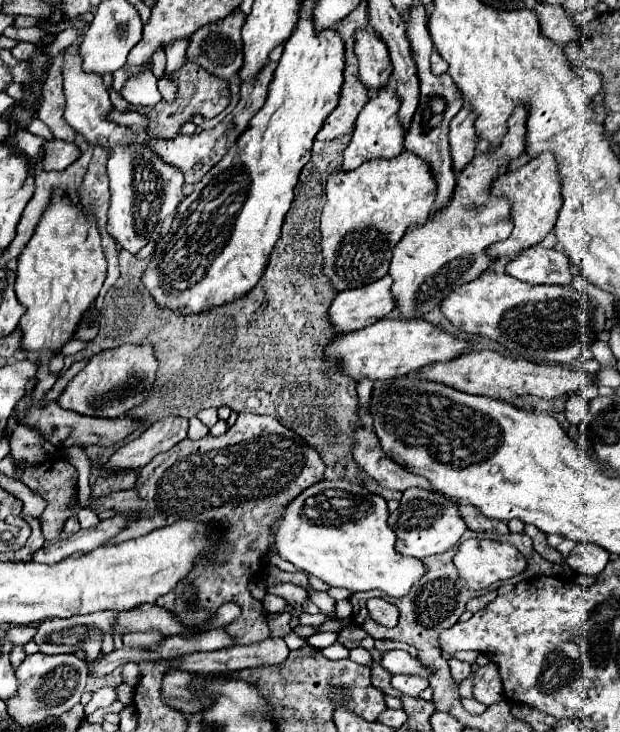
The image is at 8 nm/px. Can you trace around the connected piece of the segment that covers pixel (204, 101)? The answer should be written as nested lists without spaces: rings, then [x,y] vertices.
[[[187,61],[185,69],[173,71],[173,79],[177,81],[177,95],[175,95],[173,101],[161,99],[153,107],[129,105],[129,111],[137,111],[139,115],[149,117],[149,125],[147,125],[149,135],[155,133],[159,139],[177,137],[181,133],[181,127],[187,121],[191,121],[195,115],[211,119],[211,117],[217,117],[229,105],[231,95],[229,95],[229,89],[227,89],[227,81],[223,81],[221,77],[215,77],[213,73],[207,73],[203,67],[195,65],[195,61]]]

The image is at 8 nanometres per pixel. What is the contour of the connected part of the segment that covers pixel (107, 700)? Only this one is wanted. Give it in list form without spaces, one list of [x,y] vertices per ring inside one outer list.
[[[103,687],[103,689],[99,689],[93,697],[91,697],[91,701],[85,705],[85,713],[93,713],[93,711],[97,711],[97,709],[101,709],[101,707],[109,707],[109,705],[113,705],[117,701],[117,691],[115,691],[115,687]]]

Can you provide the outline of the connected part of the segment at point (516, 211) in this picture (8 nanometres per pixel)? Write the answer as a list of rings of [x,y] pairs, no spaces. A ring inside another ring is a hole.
[[[541,153],[539,157],[531,159],[529,163],[521,165],[515,171],[509,171],[507,175],[499,177],[493,183],[493,193],[507,197],[511,201],[511,217],[515,223],[513,233],[501,241],[489,247],[491,257],[513,257],[533,245],[537,245],[555,225],[557,213],[561,209],[561,177],[559,177],[559,163],[555,161],[553,153]]]

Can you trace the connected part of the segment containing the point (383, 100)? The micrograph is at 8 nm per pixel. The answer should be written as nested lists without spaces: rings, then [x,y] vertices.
[[[385,85],[379,89],[367,105],[361,109],[357,121],[355,121],[355,133],[351,137],[351,143],[347,145],[343,153],[343,169],[351,171],[365,163],[367,159],[387,159],[387,157],[397,157],[403,151],[403,139],[405,139],[405,129],[401,127],[401,121],[397,117],[399,111],[399,97],[391,85]]]

